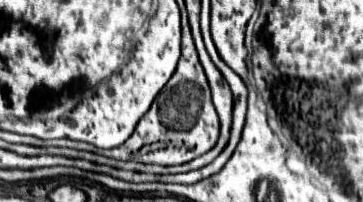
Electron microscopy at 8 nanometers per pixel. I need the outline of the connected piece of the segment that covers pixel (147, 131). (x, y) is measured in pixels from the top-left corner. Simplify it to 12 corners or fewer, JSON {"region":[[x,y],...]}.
{"region":[[190,26],[182,56],[116,160],[184,164],[220,132]]}

